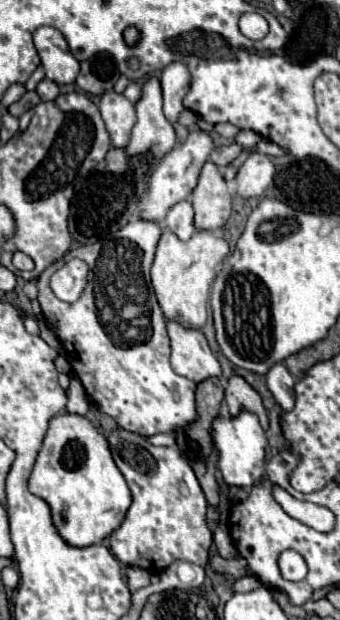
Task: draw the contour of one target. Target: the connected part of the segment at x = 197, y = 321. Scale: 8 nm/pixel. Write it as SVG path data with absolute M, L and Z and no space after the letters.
M164 230L152 264L152 288L166 320L178 322L180 326L194 330L200 330L206 324L210 286L216 278L216 268L220 266L226 254L226 240L214 236L212 232L200 230L194 232L190 240L178 242L178 238L170 234L170 230Z

